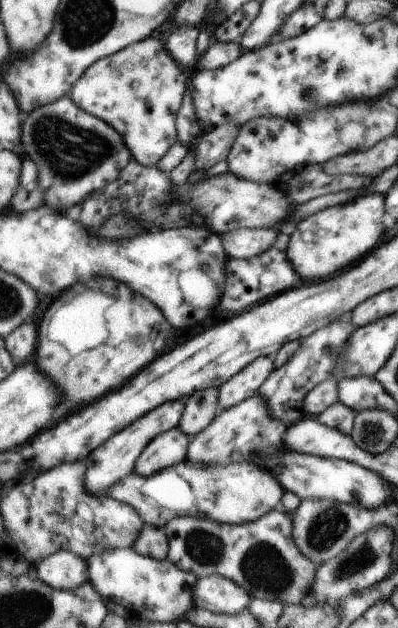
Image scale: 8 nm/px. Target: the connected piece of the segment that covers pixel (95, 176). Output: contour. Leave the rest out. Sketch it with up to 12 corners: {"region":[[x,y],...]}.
{"region":[[71,95],[24,116],[46,205],[85,203],[134,157]]}

